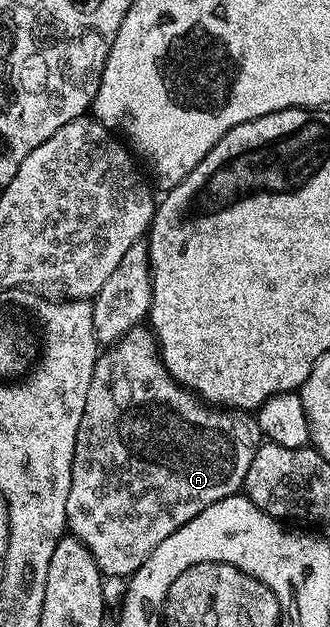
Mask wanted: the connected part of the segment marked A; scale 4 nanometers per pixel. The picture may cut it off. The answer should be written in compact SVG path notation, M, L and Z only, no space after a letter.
M149 328L129 329L123 337L113 345L103 348L98 355L98 362L92 375L92 387L88 387L88 400L84 403L84 419L80 419L80 431L76 431L76 451L72 459L72 487L68 487L68 511L66 512L66 528L69 536L80 539L88 551L92 551L92 559L96 559L99 571L107 578L122 577L128 579L184 523L196 519L204 507L212 507L225 497L233 497L243 488L248 467L252 467L252 455L256 455L264 436L258 426L257 419L246 411L231 411L221 407L211 407L197 393L185 389L175 381L174 376L166 369L157 337Z

